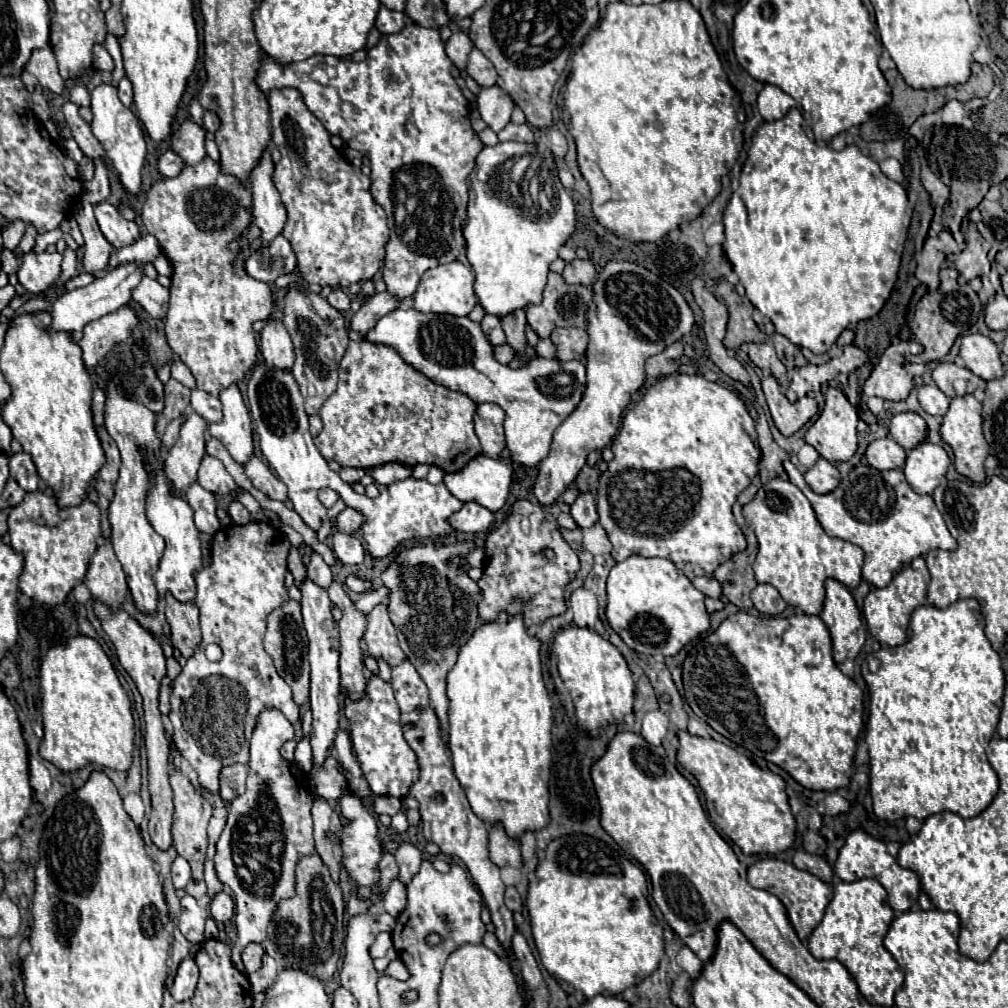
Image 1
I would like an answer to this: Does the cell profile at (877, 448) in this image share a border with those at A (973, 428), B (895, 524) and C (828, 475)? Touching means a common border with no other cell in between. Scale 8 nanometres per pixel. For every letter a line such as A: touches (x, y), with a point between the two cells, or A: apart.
A: apart
B: touches (882, 470)
C: apart

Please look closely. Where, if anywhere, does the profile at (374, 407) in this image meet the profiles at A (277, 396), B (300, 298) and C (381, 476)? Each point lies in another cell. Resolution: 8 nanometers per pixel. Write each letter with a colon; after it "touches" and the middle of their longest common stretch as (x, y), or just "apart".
A: touches (318, 450)
B: touches (337, 378)
C: touches (390, 461)

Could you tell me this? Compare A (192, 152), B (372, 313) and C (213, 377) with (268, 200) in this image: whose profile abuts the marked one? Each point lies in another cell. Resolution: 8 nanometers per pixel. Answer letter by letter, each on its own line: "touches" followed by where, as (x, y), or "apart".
A: apart
B: apart
C: touches (251, 203)

